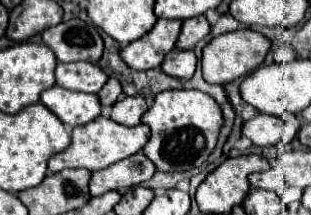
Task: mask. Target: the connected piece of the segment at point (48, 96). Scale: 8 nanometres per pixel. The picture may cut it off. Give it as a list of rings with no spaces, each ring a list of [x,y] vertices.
[[[59,85],[45,89],[41,93],[41,103],[69,127],[85,125],[101,115],[101,103],[97,95],[67,91]]]

